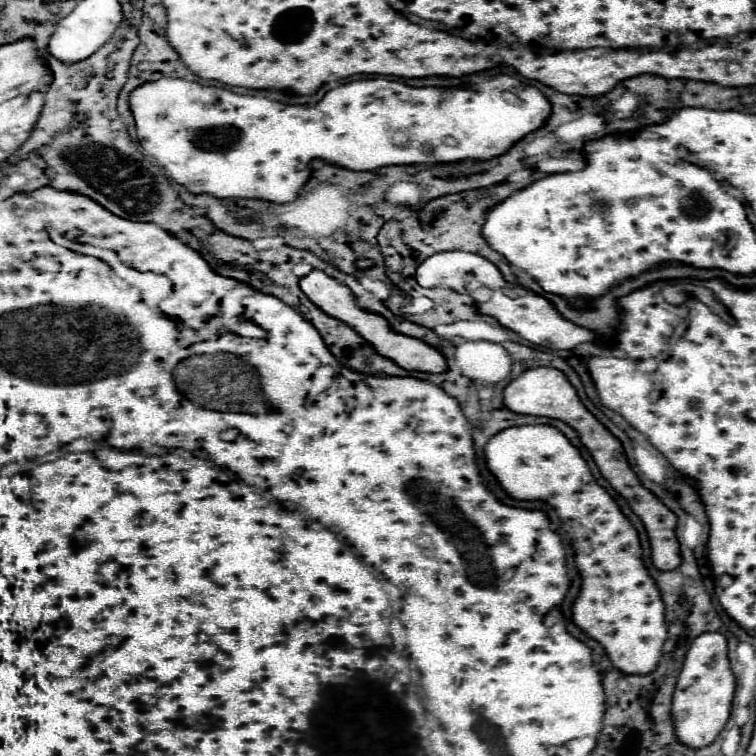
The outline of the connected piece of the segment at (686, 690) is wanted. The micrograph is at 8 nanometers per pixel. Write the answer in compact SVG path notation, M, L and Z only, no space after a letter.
M718 632L700 634L688 648L673 693L671 714L676 738L690 748L704 748L712 744L728 722L734 688L736 682L728 664L726 638Z

